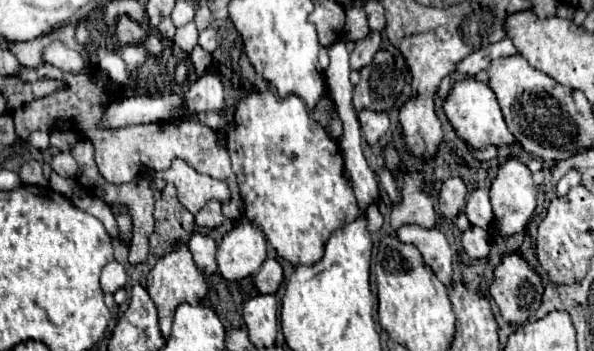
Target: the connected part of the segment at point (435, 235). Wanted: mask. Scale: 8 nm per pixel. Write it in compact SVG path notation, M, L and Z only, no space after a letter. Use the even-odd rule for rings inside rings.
M404 225L396 233L400 241L412 243L422 253L426 265L444 285L452 283L452 251L442 231L428 231L418 225Z

